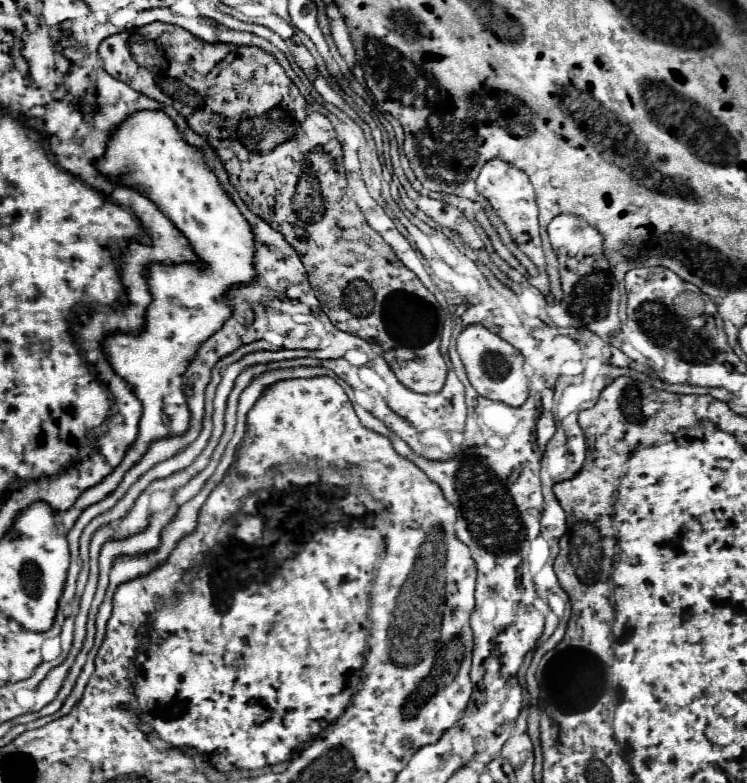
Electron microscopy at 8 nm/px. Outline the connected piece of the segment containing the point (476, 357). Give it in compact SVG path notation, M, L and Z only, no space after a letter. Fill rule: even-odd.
M470 325L466 327L460 337L456 339L458 355L464 363L466 375L472 383L472 387L486 399L506 403L510 407L522 407L524 401L528 399L528 389L530 389L530 379L524 373L524 357L520 355L518 349L514 349L510 343L500 339L496 333L488 331L486 327L480 325Z

